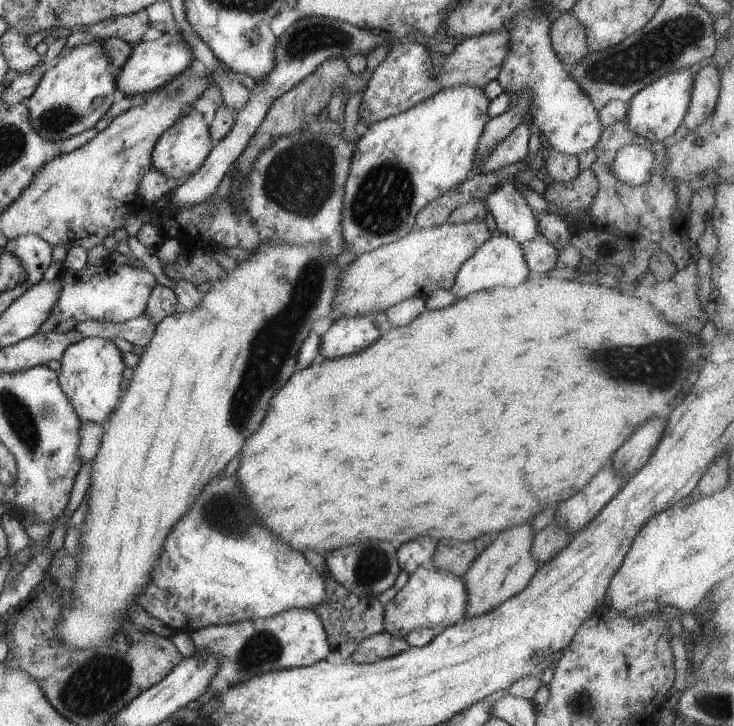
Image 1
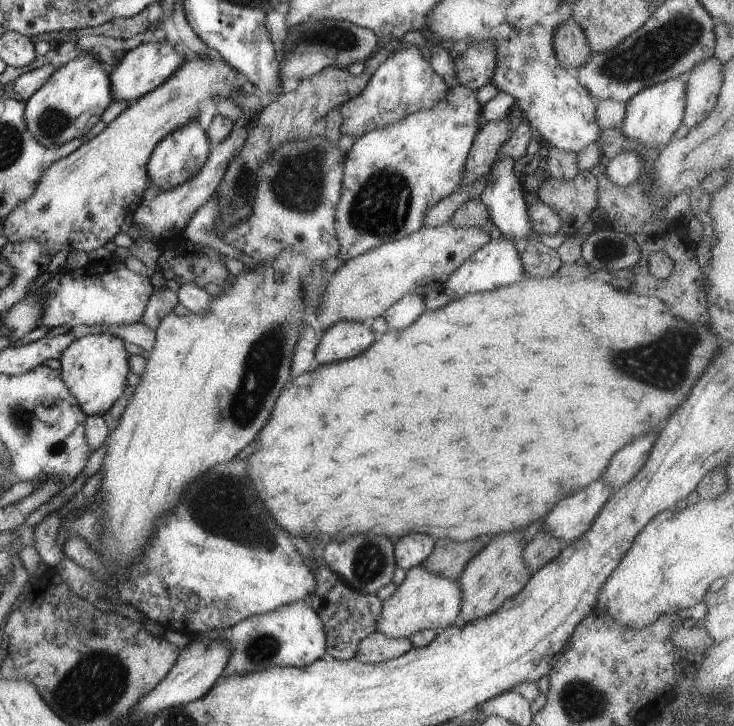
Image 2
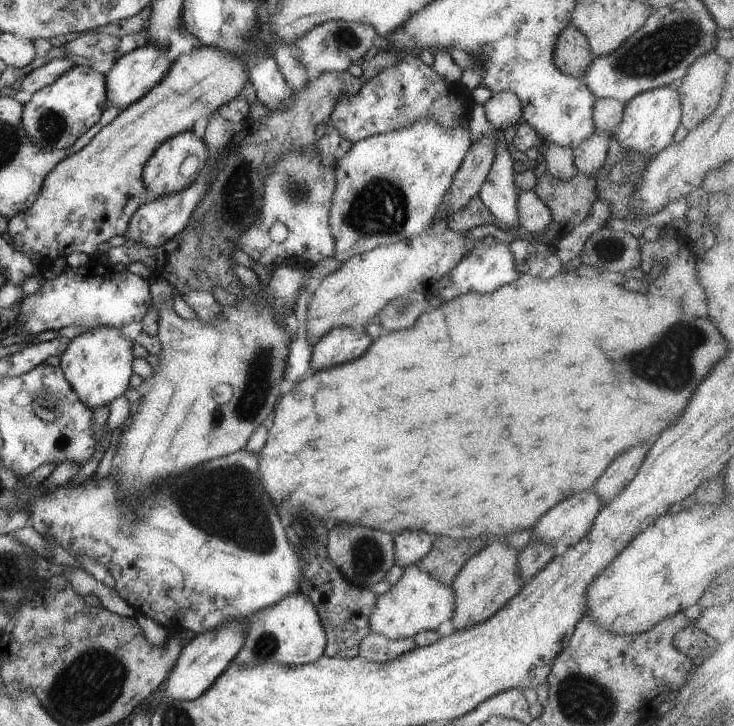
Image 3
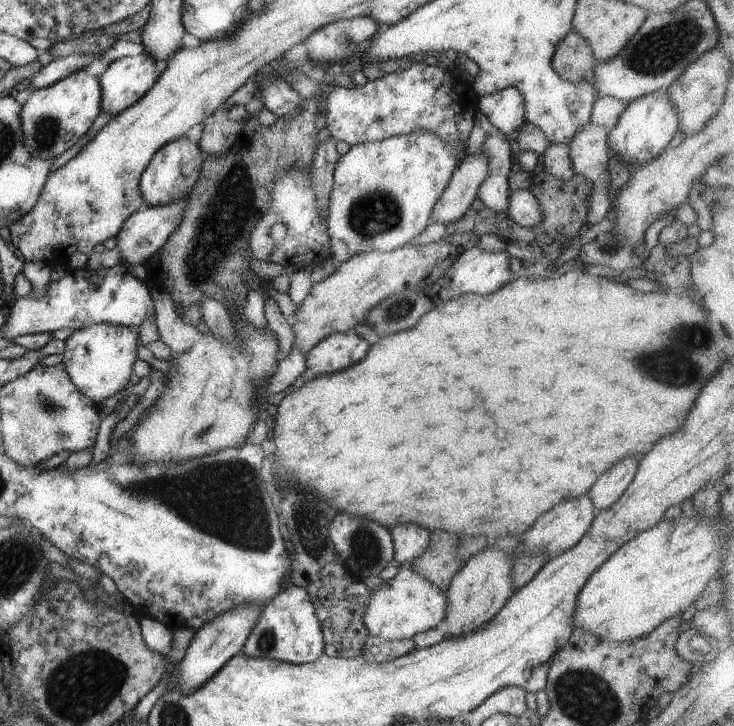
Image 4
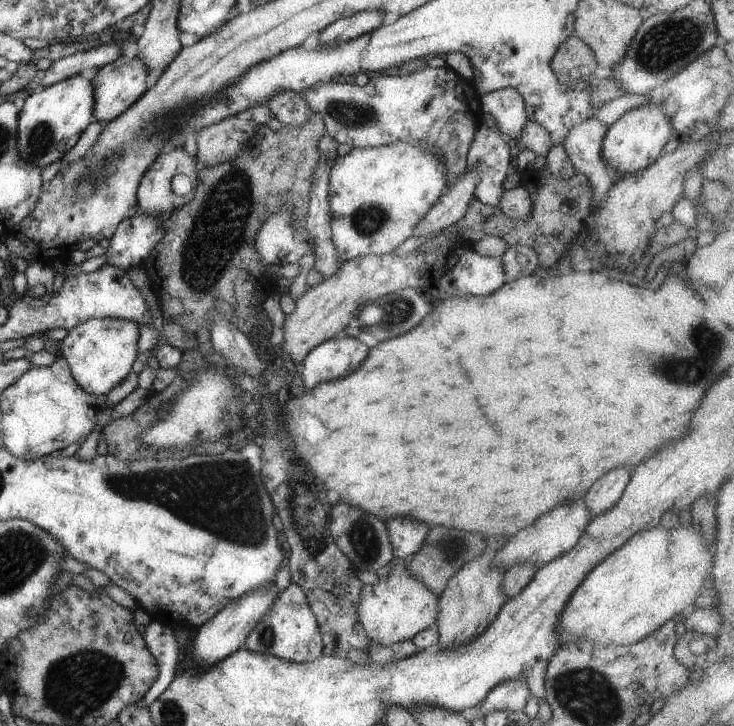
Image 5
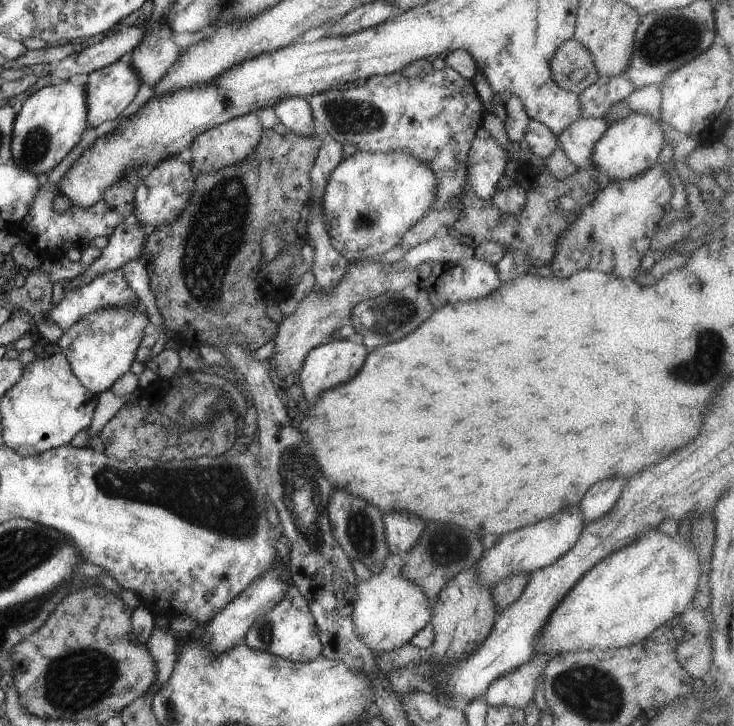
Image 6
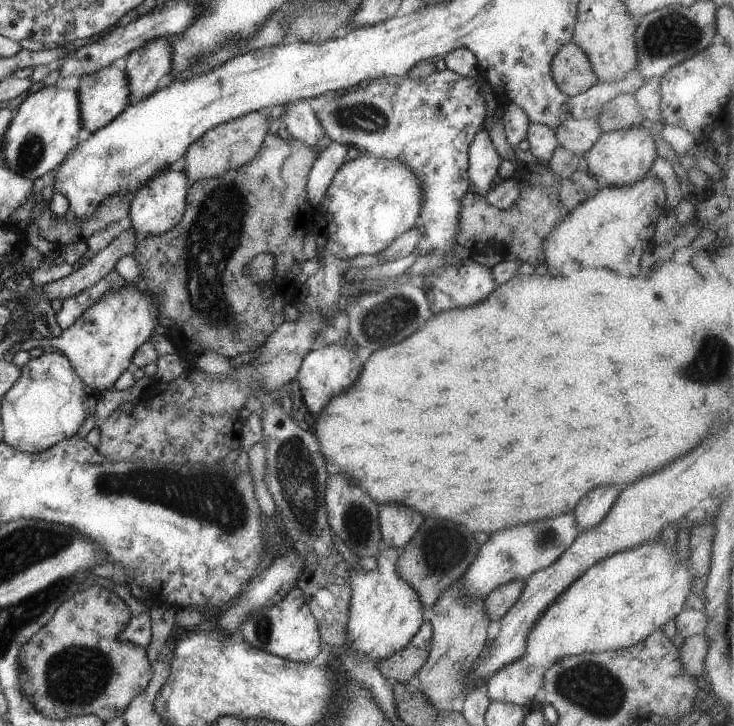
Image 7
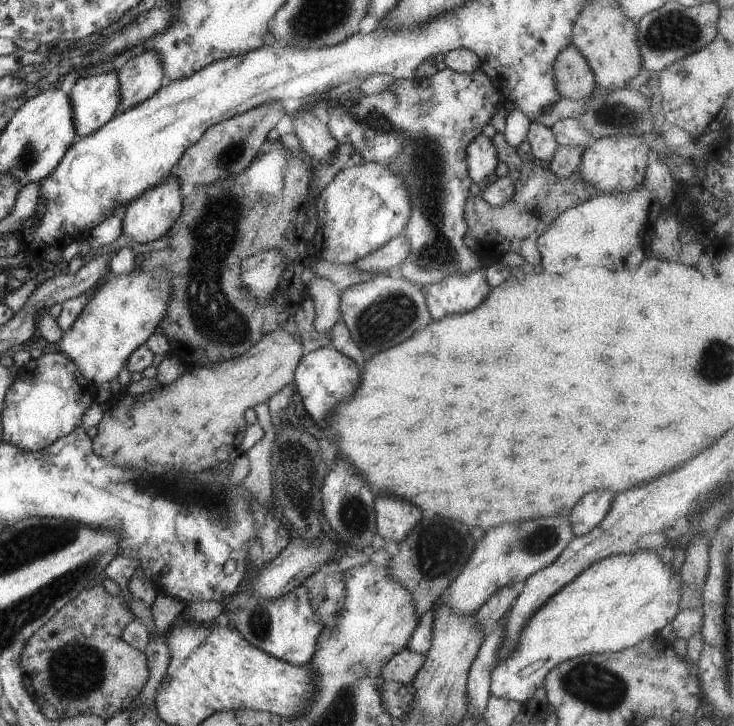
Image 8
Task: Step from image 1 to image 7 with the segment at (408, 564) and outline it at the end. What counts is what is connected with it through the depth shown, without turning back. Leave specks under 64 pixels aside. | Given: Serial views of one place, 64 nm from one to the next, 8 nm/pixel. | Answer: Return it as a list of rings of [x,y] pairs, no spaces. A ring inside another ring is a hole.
[[[380,503],[378,522],[382,545],[394,547],[400,552],[418,532],[422,524],[422,514],[408,506]]]

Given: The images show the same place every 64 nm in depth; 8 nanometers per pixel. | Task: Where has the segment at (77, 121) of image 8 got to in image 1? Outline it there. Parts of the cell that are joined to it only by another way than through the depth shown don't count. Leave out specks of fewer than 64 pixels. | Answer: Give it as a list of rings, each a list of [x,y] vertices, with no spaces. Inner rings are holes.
[[[163,32],[157,39],[142,41],[132,48],[122,70],[115,76],[117,89],[123,92],[123,96],[146,95],[168,84],[178,76],[179,72],[190,67],[194,59],[190,47],[182,40],[180,32],[175,36]]]

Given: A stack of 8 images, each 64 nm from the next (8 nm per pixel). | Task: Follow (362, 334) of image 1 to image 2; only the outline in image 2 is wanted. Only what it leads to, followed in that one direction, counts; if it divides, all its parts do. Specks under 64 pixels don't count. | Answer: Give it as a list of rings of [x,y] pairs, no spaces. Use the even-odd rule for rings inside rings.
[[[340,321],[331,326],[319,340],[314,366],[348,360],[362,354],[378,335],[361,322]]]

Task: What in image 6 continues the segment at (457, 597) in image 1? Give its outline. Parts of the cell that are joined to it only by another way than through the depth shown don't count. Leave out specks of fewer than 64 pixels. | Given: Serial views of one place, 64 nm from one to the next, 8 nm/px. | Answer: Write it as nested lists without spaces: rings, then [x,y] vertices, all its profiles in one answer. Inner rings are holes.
[[[388,553],[384,568],[371,578],[359,579],[355,588],[353,623],[359,639],[374,653],[389,653],[409,642],[431,619],[431,606],[422,589],[402,577],[403,554]]]

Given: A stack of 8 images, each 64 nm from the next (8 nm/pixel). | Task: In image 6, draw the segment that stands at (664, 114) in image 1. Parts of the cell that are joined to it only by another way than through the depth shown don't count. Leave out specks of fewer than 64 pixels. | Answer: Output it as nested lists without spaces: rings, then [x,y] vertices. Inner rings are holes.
[[[632,113],[628,118],[610,124],[603,137],[591,152],[591,162],[610,182],[630,180],[657,164],[662,148],[666,145],[663,124],[656,123],[652,113]]]

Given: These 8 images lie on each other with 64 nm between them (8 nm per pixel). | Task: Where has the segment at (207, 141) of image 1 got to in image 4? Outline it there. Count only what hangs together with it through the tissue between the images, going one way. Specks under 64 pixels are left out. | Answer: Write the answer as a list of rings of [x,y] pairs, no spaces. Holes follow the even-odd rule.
[[[188,138],[179,139],[164,144],[150,160],[143,176],[140,178],[140,193],[149,206],[170,204],[172,200],[182,200],[198,183],[205,155],[200,150],[199,143],[192,143]]]

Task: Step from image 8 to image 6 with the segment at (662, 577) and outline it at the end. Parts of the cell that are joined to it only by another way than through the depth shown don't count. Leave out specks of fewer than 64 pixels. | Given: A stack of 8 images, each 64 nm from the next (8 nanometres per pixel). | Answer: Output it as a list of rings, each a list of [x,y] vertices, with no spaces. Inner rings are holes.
[[[652,529],[647,532],[644,536],[638,536],[636,540],[632,541],[626,548],[619,550],[618,552],[608,555],[603,558],[598,564],[595,564],[584,576],[562,597],[562,600],[558,603],[558,606],[550,613],[547,618],[547,623],[542,627],[542,632],[538,635],[535,640],[537,645],[537,653],[534,655],[532,660],[529,660],[526,664],[522,664],[521,667],[515,668],[510,672],[504,673],[501,677],[498,677],[488,688],[484,694],[485,701],[488,706],[509,706],[523,709],[527,706],[528,702],[533,700],[534,692],[538,688],[538,683],[540,683],[541,676],[543,675],[544,668],[550,660],[556,655],[560,655],[563,652],[578,652],[587,651],[592,649],[604,650],[613,649],[620,647],[631,647],[632,645],[641,643],[647,636],[650,636],[657,628],[660,628],[663,624],[666,624],[674,618],[674,616],[681,615],[690,606],[690,601],[696,594],[698,588],[698,581],[700,575],[704,572],[703,566],[701,564],[700,555],[691,546],[691,540],[686,543],[682,536],[678,534],[672,538],[666,536],[658,529]]]

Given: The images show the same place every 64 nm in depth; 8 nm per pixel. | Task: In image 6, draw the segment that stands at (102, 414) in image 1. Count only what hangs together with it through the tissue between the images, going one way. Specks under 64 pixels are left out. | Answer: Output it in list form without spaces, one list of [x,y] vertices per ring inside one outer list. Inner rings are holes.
[[[132,303],[127,307],[106,307],[88,313],[67,331],[63,331],[63,335],[55,343],[58,344],[58,348],[68,359],[76,378],[79,378],[90,392],[99,395],[103,391],[110,390],[118,378],[131,370],[132,364],[136,361],[137,348],[148,331],[152,332],[152,328],[145,307],[142,304],[139,307],[136,303]]]

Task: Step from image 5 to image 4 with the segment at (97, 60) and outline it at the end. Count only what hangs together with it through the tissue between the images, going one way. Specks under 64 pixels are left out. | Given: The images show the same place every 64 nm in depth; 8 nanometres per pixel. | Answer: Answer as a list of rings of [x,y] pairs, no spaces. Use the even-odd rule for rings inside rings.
[[[72,54],[68,57],[54,58],[50,64],[42,66],[32,78],[30,78],[31,88],[34,90],[42,89],[66,78],[76,70],[82,70],[87,66],[102,58],[103,54]]]

